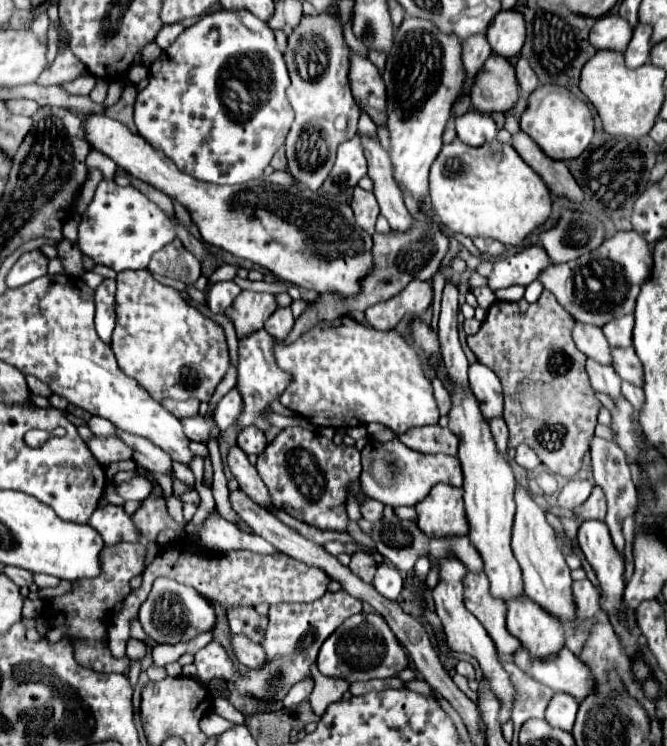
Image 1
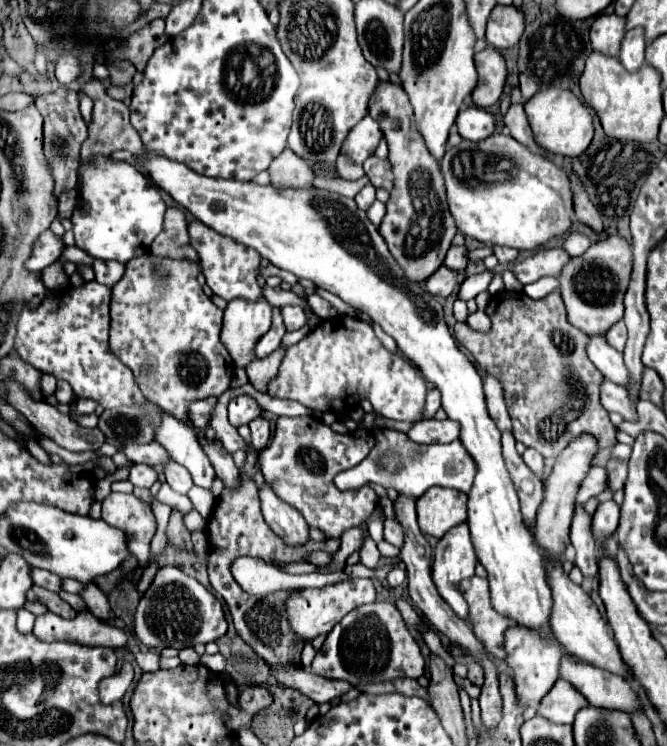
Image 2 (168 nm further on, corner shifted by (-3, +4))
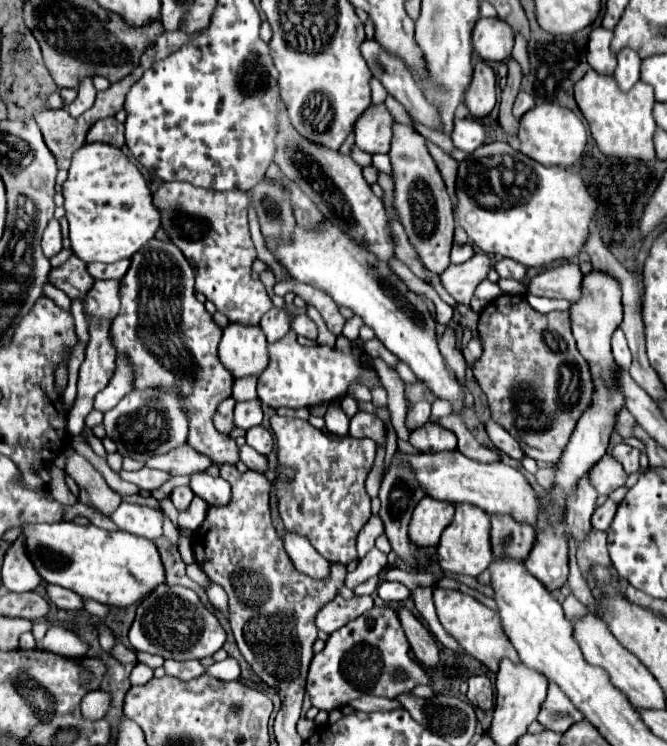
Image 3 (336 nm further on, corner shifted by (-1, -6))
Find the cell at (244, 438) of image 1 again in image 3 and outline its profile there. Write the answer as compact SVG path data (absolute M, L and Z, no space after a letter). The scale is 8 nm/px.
M254 426L246 432L246 444L258 450L260 454L270 454L274 448L274 436L264 426Z

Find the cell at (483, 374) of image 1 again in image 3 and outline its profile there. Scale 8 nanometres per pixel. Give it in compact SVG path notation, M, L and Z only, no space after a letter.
M488 420L488 422L486 422L486 432L488 432L492 444L494 444L500 452L508 454L508 456L514 458L514 460L520 460L520 458L524 456L518 440L512 438L510 432L506 432L506 430L504 430L502 426L498 426L494 420Z

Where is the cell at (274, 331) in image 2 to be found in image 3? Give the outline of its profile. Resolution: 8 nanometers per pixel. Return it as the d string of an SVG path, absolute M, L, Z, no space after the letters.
M272 308L270 312L266 312L260 320L260 328L264 330L268 344L278 342L282 336L288 334L290 330L290 318L286 316L286 312L282 308Z

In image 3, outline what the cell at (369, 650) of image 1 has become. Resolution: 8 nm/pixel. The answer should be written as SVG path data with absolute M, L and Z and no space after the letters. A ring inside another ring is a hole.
M374 606L366 612L366 616L358 616L358 620L352 620L346 628L334 632L326 640L324 650L314 654L306 680L306 692L310 694L312 706L330 712L364 694L396 698L402 692L410 692L418 684L430 684L430 678L426 670L412 660L410 644L404 636L398 614L388 606ZM400 674L406 678L396 680Z

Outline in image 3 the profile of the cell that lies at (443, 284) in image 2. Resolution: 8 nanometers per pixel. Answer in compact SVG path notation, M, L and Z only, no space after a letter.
M476 252L466 264L450 264L440 274L440 282L456 302L470 304L476 286L486 278L488 270L490 258L484 252Z

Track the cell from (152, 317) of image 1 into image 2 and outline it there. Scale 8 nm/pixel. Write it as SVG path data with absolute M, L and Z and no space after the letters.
M142 254L140 258L132 258L126 264L124 276L112 288L112 304L110 304L110 348L112 352L124 362L142 390L142 394L158 404L162 410L174 414L178 420L186 422L198 436L200 446L204 448L208 460L212 462L216 476L224 480L224 486L234 488L238 484L240 470L234 466L232 454L220 446L216 440L208 440L202 428L192 426L188 422L188 406L194 400L204 400L208 396L220 396L230 388L232 382L232 360L224 344L220 342L220 328L222 328L222 310L204 294L202 286L198 284L200 266L196 262L184 260L170 260L170 258L156 258L154 254Z

